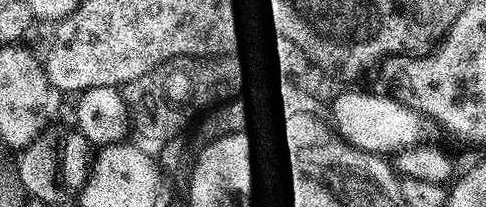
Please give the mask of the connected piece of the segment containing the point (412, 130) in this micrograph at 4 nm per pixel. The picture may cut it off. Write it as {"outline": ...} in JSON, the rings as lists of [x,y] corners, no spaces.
{"outline":[[[357,89],[339,94],[333,101],[333,109],[331,105],[331,117],[337,132],[357,149],[378,155],[396,155],[402,150],[420,146],[422,114],[393,97],[384,97],[381,93],[360,93]]]}

